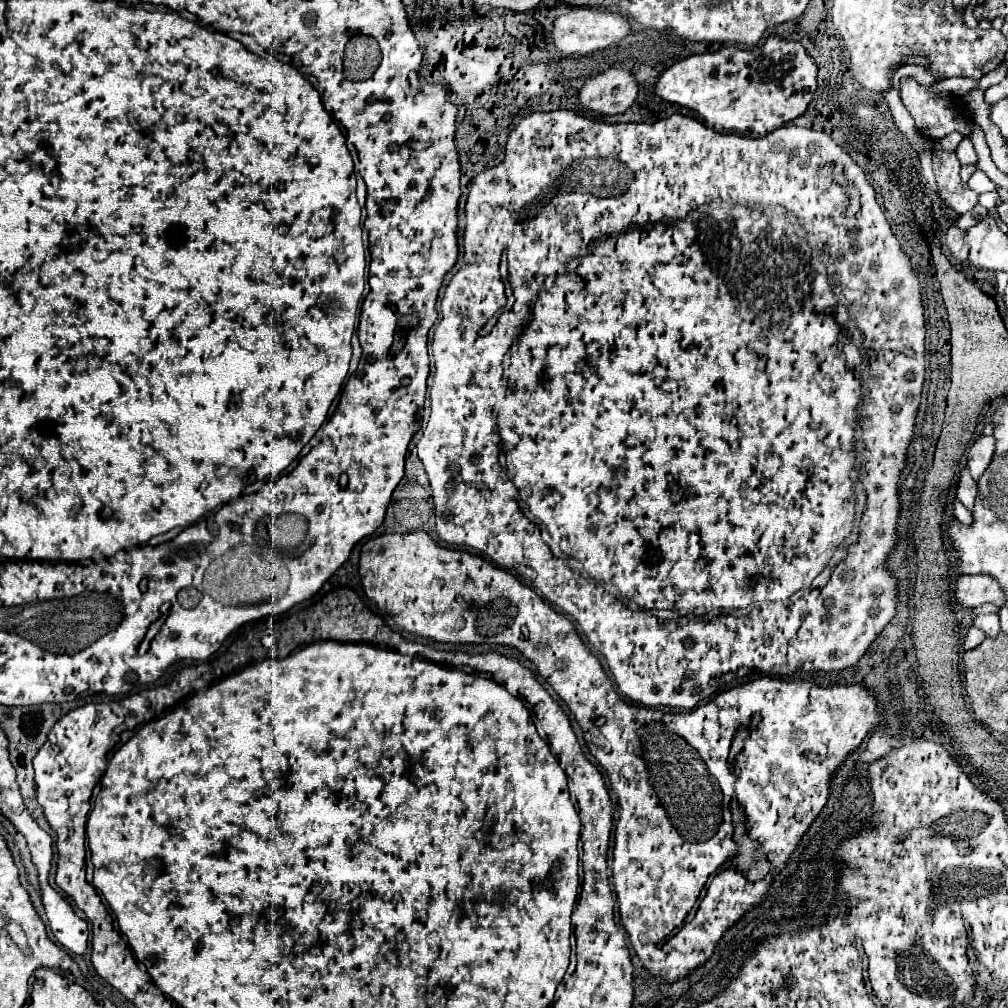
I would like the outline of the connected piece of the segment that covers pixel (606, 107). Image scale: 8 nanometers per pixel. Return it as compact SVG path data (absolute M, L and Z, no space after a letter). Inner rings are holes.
M608 69L586 81L578 93L578 99L582 107L594 113L618 115L634 103L636 93L638 87L630 71Z

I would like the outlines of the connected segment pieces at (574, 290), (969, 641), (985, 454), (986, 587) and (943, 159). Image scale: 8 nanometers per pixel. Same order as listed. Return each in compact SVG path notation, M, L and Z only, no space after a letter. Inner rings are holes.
M560 109L560 111L550 111L550 113L532 113L532 115L528 115L528 117L524 117L524 119L522 119L522 121L520 121L520 123L518 123L518 127L516 127L516 129L514 129L514 131L512 131L512 133L510 133L510 137L508 137L508 143L506 143L506 159L504 159L504 161L502 161L502 163L500 163L500 165L496 165L496 167L490 167L490 169L486 169L486 171L482 171L482 173L480 173L480 175L478 175L478 177L476 177L476 179L474 179L474 183L472 183L472 187L470 187L470 195L468 195L468 201L466 201L466 227L464 227L464 235L462 235L462 241L464 241L464 263L462 263L462 267L460 267L460 269L458 269L458 273L456 273L456 275L454 275L454 277L452 277L452 281L450 281L450 283L448 283L448 285L446 285L446 291L444 291L444 297L442 297L442 319L440 319L440 323L438 323L438 325L436 325L436 327L434 327L434 339L432 339L432 353L434 353L434 363L436 363L436 375L434 375L434 383L432 383L432 393L430 393L430 419L428 419L428 425L426 425L426 429L424 429L424 435L422 435L422 439L420 439L420 441L418 441L418 457L420 457L420 461L422 461L422 465L424 465L424 469L426 469L426 473L428 473L428 479L430 479L430 487L432 487L432 497L434 497L434 515L435 515L435 529L436 529L436 531L438 531L438 535L440 535L440 539L442 539L442 541L446 541L446 543L452 543L452 545L468 545L468 547L472 547L472 549L476 549L476 551L477 551L477 553L478 553L478 554L480 554L480 555L482 555L482 556L484 556L484 558L485 558L485 559L486 559L486 560L487 560L487 561L488 561L488 557L489 557L489 562L490 562L490 563L492 563L492 564L493 564L493 565L494 565L494 566L496 566L496 567L498 567L498 568L501 568L501 569L503 569L503 570L505 570L505 571L508 571L508 573L510 573L510 574L511 574L511 575L513 575L513 576L514 576L514 577L516 577L516 579L518 579L518 580L519 580L519 581L520 581L520 582L521 582L521 583L524 583L524 585L526 585L526 586L528 586L528 587L530 587L530 588L531 588L531 589L533 589L533 590L534 590L534 591L535 591L535 592L537 592L537 593L538 593L538 594L540 594L540 595L541 595L541 596L542 596L542 597L543 597L543 598L544 598L544 599L546 599L546 601L550 601L550 603L554 603L554 605L558 605L558 607L560 607L560 609L562 609L562 611L564 611L564 613L568 613L568 615L572 615L572 617L574 617L574 619L576 619L576 623L578 623L578 625L580 625L580 627L582 627L582 631L584 631L584 635L586 635L586 637L588 637L588 641L590 641L590 645L592 645L592 647L594 647L594 649L596 649L596 651L598 651L598 653L602 653L602 655L604 655L604 657L606 657L606 661L608 661L608 667L610 667L610 671L612 671L612 675L614 675L614 681L616 681L616 685L618 685L618 689L620 689L620 691L622 691L622 693L624 693L624 695L626 695L626 697L630 697L630 699L632 699L632 701L636 701L636 703L642 703L642 705L646 705L646 707L658 707L658 705L664 705L664 707L678 707L678 709L694 709L694 707L696 707L696 705L698 705L698 703L700 703L700 701L704 701L704 699L706 699L706 697L710 697L710 677L712 677L712 679L716 679L716 677L720 677L720 675L722 675L722 673L728 673L728 671L734 671L734 669L738 669L738 667L750 667L750 669L756 669L756 667L762 667L762 671L763 671L763 674L767 674L767 675L773 675L773 676L774 676L774 675L777 675L777 676L781 676L781 677L784 677L784 678L786 678L786 676L787 676L787 677L793 677L793 676L794 676L794 674L796 674L796 673L798 673L798 671L806 671L806 673L812 673L812 671L840 671L840 669L846 669L846 667L850 667L850 665L854 665L854 663L856 663L856 661L858 661L858 659L860 659L860 657L862 657L862 655L864 655L864 653L866 653L866 649L868 649L868 645L870 645L870 643L872 643L872 641L874 641L874 637L876 637L876 635L878 635L878 633L880 633L880 631L882 631L882 629L884 629L884 625L886 625L886 623L888 623L888 621L890 621L890 619L892 619L892 617L894 617L894 613L896 613L896 603L898 603L898 601L896 601L896 579L894 579L894 577L892 577L892 575L890 575L890 573L888 573L888 571L886 571L886 567L884 567L884 559L886 559L886 555L888 555L888 553L890 553L890 551L892 551L892 549L894 549L894 545L896 545L896 521L898 521L898 509L900 509L900 503L898 503L898 475L900 475L900 469L902 469L902 467L904 467L904 461L906 461L906 447L908 447L908 443L910 443L910 439L912 439L912 435L914 435L914 423L916 423L916 421L914 421L914 417L916 417L916 409L918 409L918 405L920 405L920 393L922 393L922 385L924 385L924 333L926 333L926 331L924 331L924 309L922 309L922 301L920 301L920 283L918 283L918 279L916 279L916 275L914 275L914 271L912 271L912 267L910 267L910 261L908 261L908 257L906 257L906 255L904 255L904 251L902 251L902 249L900 249L900 245L898 245L898 241L897 241L897 239L896 239L896 237L895 237L895 235L894 235L894 234L893 234L893 233L892 233L892 231L891 231L891 228L890 228L890 225L889 225L889 224L888 224L888 223L886 223L886 217L884 217L884 213L883 213L883 211L882 211L882 209L880 209L880 205L879 205L879 204L878 204L878 201L877 201L877 200L876 200L876 197L874 197L874 189L872 189L872 185L870 185L870 183L868 183L868 179L866 179L866 175L864 175L864 173L862 173L862 169L860 169L860 167L858 167L858 165L856 165L856 163L854 163L854 160L853 160L853 159L850 159L850 155L848 155L848 153L846 153L846 151L845 151L845 150L844 150L844 149L842 149L842 147L838 147L838 145L836 145L836 143L834 143L834 141L832 141L832 139L830 139L830 137L828 137L828 135L826 135L826 133L822 133L822 131L812 131L812 129L804 129L804 127L794 127L794 125L784 125L784 127L780 127L780 129L776 129L776 131L772 131L772 133L768 133L768 135L764 135L764 137L740 137L740 135L738 135L738 134L734 134L734 133L732 133L732 134L730 134L730 133L718 133L718 131L714 131L714 129L710 129L710 127L706 127L706 125L702 125L702 123L700 123L700 121L696 121L696 119L690 119L690 117L684 117L684 115L672 115L672 117L668 117L668 119L662 119L662 121L658 121L658 123L652 123L652 125L648 125L648 123L616 123L616 125L608 125L608 123L598 123L598 121L590 121L590 119L586 119L586 117L578 117L578 115L576 115L576 113L572 113L572 111L564 111L564 109ZM560 179L566 179L566 191L552 191L552 187L558 187L558 183L560 183ZM680 213L686 213L686 217L684 217L684 219L678 219L678 217L680 217ZM600 235L606 235L606 237L608 237L608 239L606 239L606 243L602 243L602 245L600 245L600 247L592 247L592 249L590 249L590 253L588 253L588 255L586 255L586 257L584 257L584 259L582 259L582 261L580 261L580 265L578 265L578 267L576 267L576 269L574 269L574 271L572 271L572 273L570 273L570 277L568 277L568 281L556 281L556 285L554 285L554 287L552 287L552 291L548 291L548 293L542 293L542 295L540 295L540 297L538 297L538 301L536 301L536 305L534 305L534 311L532 311L532 317L530 317L530 305L532 305L532 303L534 303L534 299L536 299L536 295L538 295L538 293L540 293L540 291L542 291L542 289L544 289L544 287L548 287L548 283L550 283L550 281L552 281L552 279L554 279L554 277L558 277L558 273L564 273L564 271L566 271L566 265L568 265L568 261L572 261L572 259L574 259L574 257L580 257L580 255L582 255L582 253L584 253L584 251L586 251L586 247L588 247L588 245L590 245L590 243L592 243L592 241L596 241L596 239L598 239L598 237L600 237ZM502 253L506 253L506 263L508 263L508 275L506 275L506 281L508 281L508 285L510 285L510 289L512 289L512 293L506 293L506 289L504 289L504 281L502 281L502 273L500 273L500 261L502 261ZM860 271L864 271L864 273L866 273L866 277L864 277L864 275L862 275L862 277L860 277L860 275L858 275L858 273L860 273ZM832 277L834 277L834 287L838 287L838 289L840 289L840 291L844 291L844 293L842 293L842 299L844 299L844 301L848 301L848 303L846 303L846 307L848 307L848 315L850 315L850 319L852 319L852 321L854 321L854 323L856 323L856 327L858 327L858 329L860 329L860 333L862 333L862 339L864 339L864 343L862 343L862 345L864 345L864 347L866 347L866 349L868 349L868 351L870 351L870 361L868 361L868 375L864 375L864 377L862 377L862 387L864 387L864 389L866 389L866 393L864 393L864 397L862 397L862 399L860 399L860 395L862 395L862 391L860 391L860 363L862 363L862 355L860 355L860 353L858 353L858 347L856 347L856 345L854 345L854 343L852 343L852 341L850 341L850 337L848 337L848 335L850 335L850 333L848 333L848 331L846 331L846 333L842 333L842 323L846 323L846 321L850 321L850 319L848 319L848 315L846 315L846 309L844 309L844 305L842 305L842 303L840 303L840 301L838 301L838 297L840 297L840 293L838 293L838 291L832 291ZM518 337L520 337L520 341L518 341L518 345L516 345L516 347L514 347L514 351L512 351L512 357L510 357L510 367L508 367L508 393L506 393L506 385L504 385L504 369L502 369L502 359L504 359L504 355L506 355L506 353L508 353L508 351L510 351L510 347L512 347L512 343L514 343L514 341L516 341L516 339L518 339ZM890 339L906 339L906 347L908 347L908 349L910 349L910 351L912 351L912 353L910 353L910 355L904 355L904 353L900 353L900 351L886 351L886 349L882 349L882 345L884 345L884 343L886 343L886 341L890 341ZM502 401L504 401L504 405L502 405L502 409L500 409L500 431L498 431L498 407L496 407L496 405L500 405L500 403L502 403ZM856 415L858 415L858 423L860 423L860 435L862 435L862 447L864 447L864 451L862 451L862 453L860 453L860 465L858 465L858 467L856 467L856 471L858 471L858 483L862 483L862 487L864 487L864 491L866 491L866 503L864 503L864 511L862 511L862 517L860 517L860 531L858 531L858 541L856 541L856 543L852 543L852 545L846 545L846 549L844 549L844 559L842 559L842 561L840 561L840 563L838 563L838 565L836 565L836 567L834 567L834 569L832 569L832 575L830 575L830 581L828 581L828 583L826 583L826 587L824 587L824 589L820 589L820 591L818 591L818 593L816 593L816 589L810 589L810 591L808 591L808 593L806 593L806 595L794 595L794 597L792 597L792 599L790 599L790 603L788 603L788 605L786 605L786 607L780 607L780 609L776 609L776 613L770 613L770 611L768 611L768 609L764 609L764 611L762 611L762 605L758 605L758 607L752 607L752 609L750 609L750 613L748 613L748 615L742 615L742 613L743 613L743 612L744 612L744 611L743 611L743 610L740 610L740 611L739 611L739 610L731 610L731 611L730 611L730 610L729 610L729 611L728 611L728 613L729 613L729 614L732 614L732 615L716 615L716 617L712 617L712 619L708 619L708 617L686 617L686 619L684 619L684 617L678 617L678 616L679 616L679 611L680 611L680 615L688 615L688 613L692 613L692 615L710 615L710 611L716 611L716 609L722 609L722 613L726 613L726 609L742 609L742 607L746 607L746 605L750 605L750 603L762 603L762 601L782 601L782 599L788 599L788 597L790 597L790 595L792 595L792 593L796 593L796 591L798 591L798 589L808 589L808 587L810 587L810 583L812 583L812 579L814 579L814 577L816 577L816 575L818 575L818 573L820 573L820 571L822 571L822 569L824 569L824 565L826 565L826 563L828 563L828 561L830 561L830 557L832 557L832 551L834 551L834 549L836 549L836 547L838 547L838 545L840 545L840 543L842 543L842 541L844 541L844 539L846 539L846 537L848 537L848 535L850 535L850 531L852 531L852 527L854 527L854 501L856 501L856 471L854 471L854 469L852 469L852 465L854 465L854 453L852 453L852 449L854 449L854 427L856 427ZM502 449L504 449L504 455L506 455L506 461L508 461L508 469L510 469L510 471L512 471L512 477L510 477L510 479L512 479L512 481L514 481L514 485L516 485L516 487L518 487L518 491L520 491L520 499L522 499L522 501L524 501L524 505L526 505L526 506L527 506L527 508L528 508L528 509L529 509L529 507L530 507L530 509L529 509L529 511L530 511L530 512L529 512L529 513L530 513L530 517L531 517L531 518L532 518L532 519L533 519L533 520L535 520L535 519L537 519L537 520L538 520L538 521L542 521L542 523L544 523L544 525L546 525L546 529L548 529L548 533L550 533L550 535L552 535L552 537L554 537L554 539L558 539L558 543L560 543L560 547L562 547L562 551L564 551L564 553L566 553L566 555L568 555L568 557L576 557L576 559L580 559L580 561L582 561L582 565L584 565L584 571L586 571L586 573L588 573L588 575L590 575L590 577L594 577L594 579L600 579L600 581L612 581L612 583L614 583L614 585L616 585L616 587L618 587L618 591L620 591L620 595L622 595L622 597L626 597L626 599L630 599L630 601L632 601L632 603L636 603L636 605L638 605L638 607L644 607L644 609L654 609L654 610L650 610L650 611L640 611L640 609L630 609L630 607L628 607L628 605L624 605L624 601L622 601L622 599L618 599L618 597L616 597L616 595L610 595L610 593L608 593L608 591L606 591L606 589L604 589L604 583L598 583L598 581L594 581L594 579L584 579L584 577L582 577L582 575L580 575L580 573L576 573L576 571L572 571L572 569L570 569L570 565L568 565L568 557L566 557L566 555L562 555L562 557L554 557L554 555L553 555L553 554L552 554L552 552L551 552L551 550L550 550L550 547L548 547L548 545L547 545L547 544L546 544L546 543L544 543L544 541L542 541L542 539L540 539L540 527L538 527L538 525L536 525L536 523L534 523L534 521L530 521L530 519L528 519L528 517L526 517L526 513L524 513L524 507L522 507L522 505L520 505L520 503L518 503L518 491L516 491L516 487L514 487L514 485L512 485L512 489L510 489L510 495L506 495L506 493L504 493L504 485L506 485L506 483L510 483L510 479L508 479L508 477L506 477L506 469L504 469L504 467L502 467L502 465L500 465L500 457L502 457Z
M970 627L970 629L968 629L968 635L966 635L966 641L964 641L964 649L966 649L966 651L968 651L968 649L974 649L974 647L978 647L984 639L986 639L986 635L984 635L982 631Z
M980 437L968 451L968 471L976 479L984 473L994 453L994 437Z
M960 575L956 581L954 597L962 607L974 609L982 603L1002 605L1002 589L992 577L986 575Z
M932 151L932 169L938 183L938 193L942 201L954 209L958 215L968 213L978 203L978 193L962 183L958 171L960 161L950 151Z

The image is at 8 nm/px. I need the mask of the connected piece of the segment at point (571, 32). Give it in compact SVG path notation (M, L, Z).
M574 9L566 15L560 15L554 19L554 31L552 39L558 51L572 55L572 53L590 53L596 49L604 49L620 39L624 39L630 33L628 21L612 11L590 11L590 9Z

